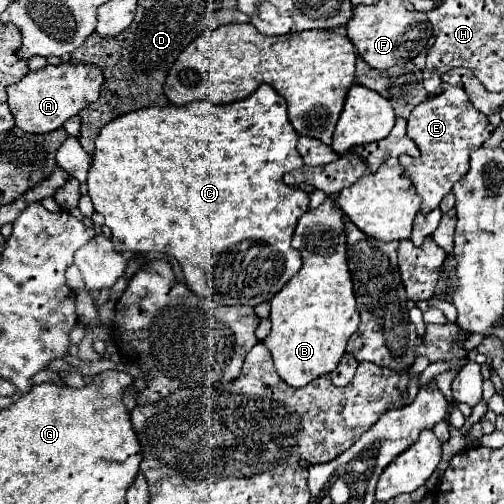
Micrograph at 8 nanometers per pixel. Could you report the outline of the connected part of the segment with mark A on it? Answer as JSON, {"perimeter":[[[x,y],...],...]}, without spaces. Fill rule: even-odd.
{"perimeter":[[[63,62],[59,66],[47,64],[43,70],[29,72],[21,82],[7,86],[7,104],[15,116],[15,122],[21,130],[29,134],[45,134],[61,128],[71,116],[79,114],[93,100],[99,98],[103,84],[101,70],[93,64],[69,64]]]}

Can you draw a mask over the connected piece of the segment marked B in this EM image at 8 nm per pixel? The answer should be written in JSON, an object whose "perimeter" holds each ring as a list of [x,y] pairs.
{"perimeter":[[[331,198],[301,216],[291,244],[301,252],[303,266],[285,284],[285,288],[271,298],[269,318],[273,328],[263,344],[273,354],[277,374],[289,386],[299,388],[337,368],[341,356],[345,354],[347,340],[359,326],[359,312],[347,268],[343,216],[333,206]]]}

